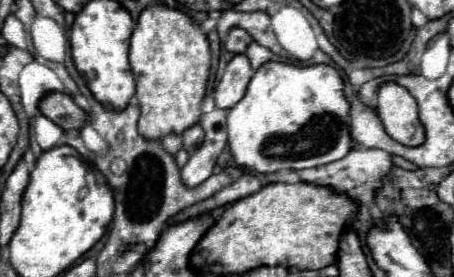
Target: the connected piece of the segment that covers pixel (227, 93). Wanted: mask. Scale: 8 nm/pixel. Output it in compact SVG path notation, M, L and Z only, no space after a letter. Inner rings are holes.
M235 55L227 67L225 73L215 87L215 103L221 109L231 109L235 103L239 103L245 95L245 89L253 77L253 69L249 65L247 55Z

